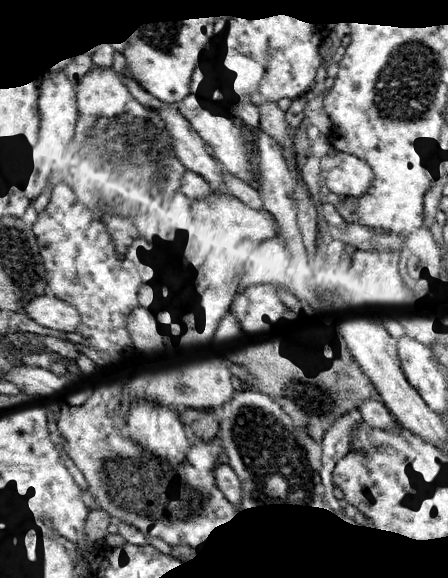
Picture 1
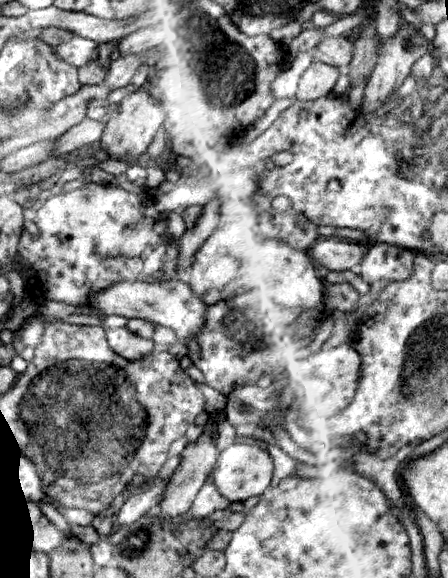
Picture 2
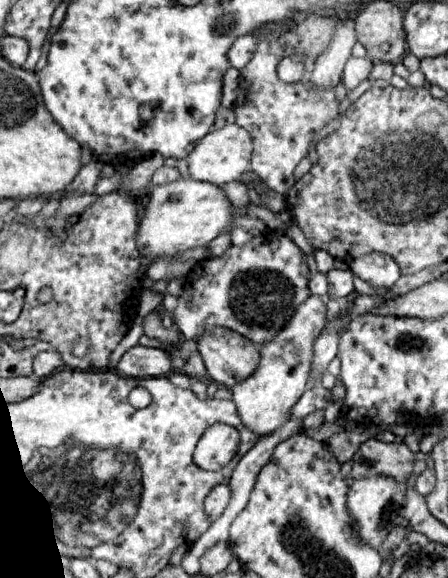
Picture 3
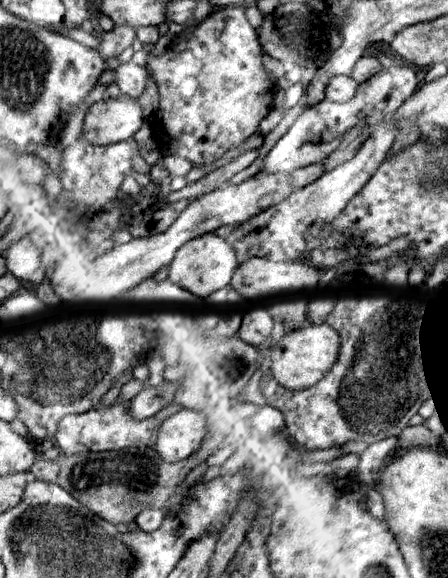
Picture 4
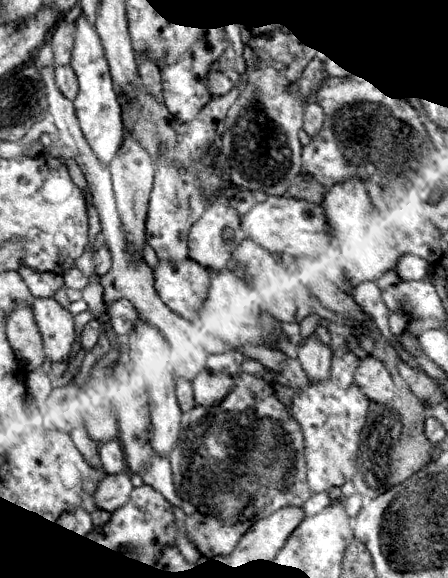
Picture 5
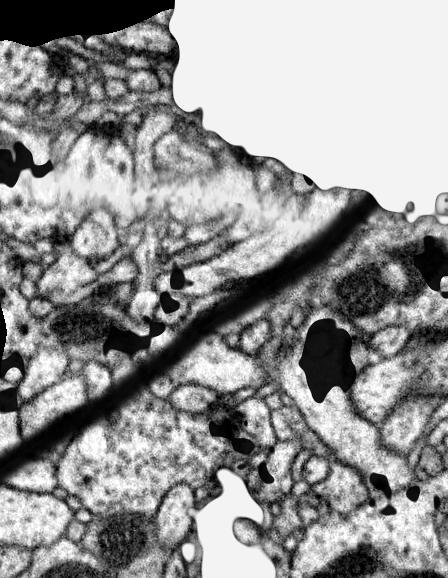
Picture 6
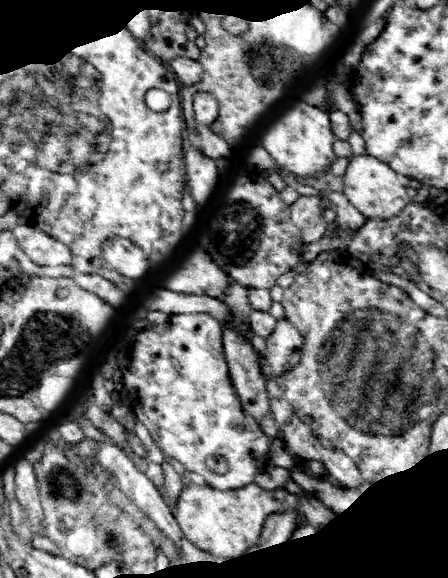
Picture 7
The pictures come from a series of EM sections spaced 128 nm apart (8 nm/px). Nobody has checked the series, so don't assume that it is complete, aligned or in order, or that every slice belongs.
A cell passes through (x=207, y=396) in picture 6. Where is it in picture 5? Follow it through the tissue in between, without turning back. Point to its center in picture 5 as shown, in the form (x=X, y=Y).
(x=316, y=357)

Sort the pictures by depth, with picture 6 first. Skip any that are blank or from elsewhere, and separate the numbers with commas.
6, 1, 5, 4, 2, 7, 3

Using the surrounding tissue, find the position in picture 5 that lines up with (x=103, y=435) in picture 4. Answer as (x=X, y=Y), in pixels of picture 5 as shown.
(x=341, y=443)

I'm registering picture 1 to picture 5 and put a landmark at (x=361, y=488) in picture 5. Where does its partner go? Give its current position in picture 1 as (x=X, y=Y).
(x=17, y=220)

